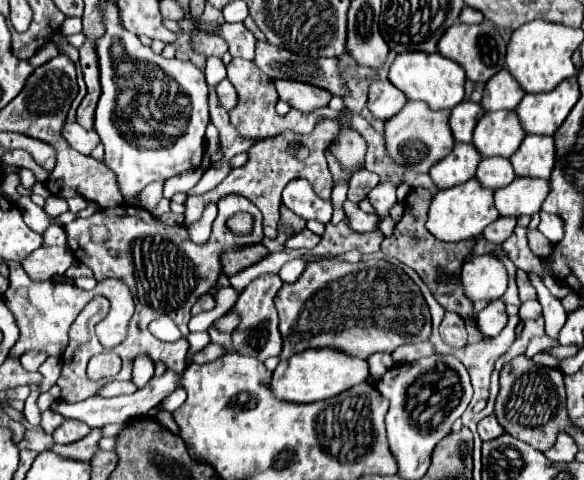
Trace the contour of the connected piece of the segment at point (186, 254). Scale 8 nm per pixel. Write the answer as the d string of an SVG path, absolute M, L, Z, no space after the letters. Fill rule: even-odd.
M228 195L228 197L220 199L218 217L214 219L214 225L212 225L212 235L210 235L208 243L202 247L194 245L182 227L168 227L168 225L160 223L150 211L136 207L136 205L118 205L112 209L102 209L102 211L94 213L90 219L74 219L72 223L64 225L70 251L74 253L74 257L80 257L80 261L84 261L84 265L88 265L94 271L96 281L114 277L114 279L124 281L130 287L130 293L132 293L132 299L136 305L136 313L130 321L128 337L120 345L114 347L114 351L124 361L122 371L118 373L120 381L130 379L132 363L138 355L148 355L154 363L164 363L167 370L175 371L180 376L179 380L182 379L182 373L186 369L184 357L188 351L188 341L186 341L188 327L186 325L190 319L192 305L218 279L220 251L240 247L240 245L260 243L264 237L262 221L262 213L258 211L258 207L254 203L250 203L242 195ZM236 213L252 213L252 219L254 219L252 233L238 235L226 226L228 217L232 217ZM94 223L102 223L110 229L110 241L108 241L106 249L100 245L94 245L90 241L90 225L94 225ZM108 249L118 251L118 255L116 257L110 255ZM162 315L168 315L178 325L178 329L182 333L182 337L178 341L166 343L166 341L156 339L148 331L148 323Z

